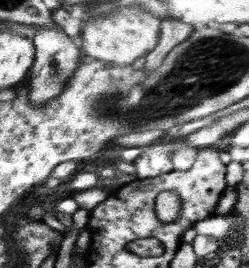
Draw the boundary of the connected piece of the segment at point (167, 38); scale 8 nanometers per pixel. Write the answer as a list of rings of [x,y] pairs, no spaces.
[[[162,19],[159,34],[160,40],[158,40],[156,48],[147,54],[144,72],[148,74],[148,72],[156,70],[160,63],[164,62],[168,52],[171,52],[176,45],[180,45],[180,42],[184,42],[194,29],[191,24],[186,24],[178,19]]]

